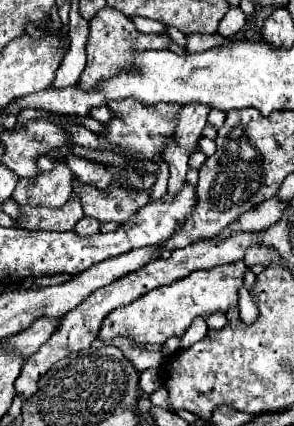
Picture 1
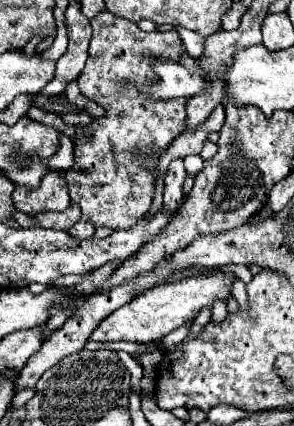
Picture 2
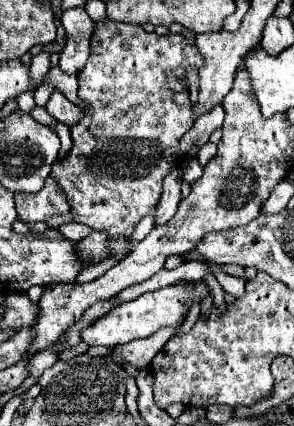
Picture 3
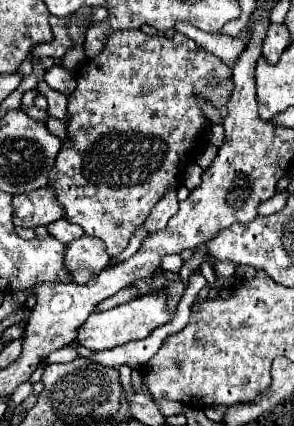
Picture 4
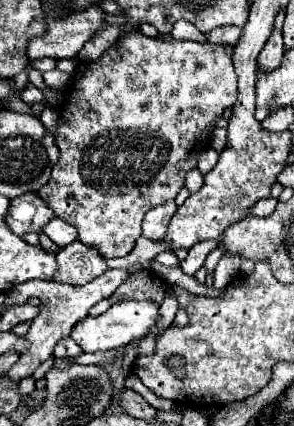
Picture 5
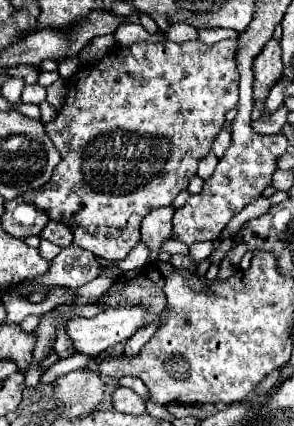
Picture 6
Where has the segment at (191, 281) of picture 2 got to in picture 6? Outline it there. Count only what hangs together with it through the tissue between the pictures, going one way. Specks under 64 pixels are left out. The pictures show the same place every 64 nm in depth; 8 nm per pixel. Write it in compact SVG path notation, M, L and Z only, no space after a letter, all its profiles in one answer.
M126 306L104 310L94 318L72 318L66 322L66 332L74 350L96 358L104 350L126 342L138 328L142 328L146 310L142 306Z

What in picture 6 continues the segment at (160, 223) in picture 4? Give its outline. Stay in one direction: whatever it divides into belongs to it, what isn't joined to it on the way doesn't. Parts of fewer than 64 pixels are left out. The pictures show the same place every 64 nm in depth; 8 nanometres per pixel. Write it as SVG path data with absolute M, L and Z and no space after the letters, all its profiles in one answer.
M172 206L152 210L140 226L140 240L150 248L150 260L158 262L162 242L172 238Z

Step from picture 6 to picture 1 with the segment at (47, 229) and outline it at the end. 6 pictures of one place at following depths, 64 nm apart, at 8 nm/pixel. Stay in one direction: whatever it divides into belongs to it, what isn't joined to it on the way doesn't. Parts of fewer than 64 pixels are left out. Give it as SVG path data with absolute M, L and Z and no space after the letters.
M82 218L76 226L74 226L74 232L78 236L92 236L100 230L100 222L98 220L92 220L92 218Z

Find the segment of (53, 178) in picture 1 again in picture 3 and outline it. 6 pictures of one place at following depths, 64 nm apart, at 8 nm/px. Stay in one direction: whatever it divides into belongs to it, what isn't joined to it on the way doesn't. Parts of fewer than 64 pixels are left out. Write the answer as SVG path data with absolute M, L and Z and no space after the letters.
M48 178L44 188L36 194L14 194L16 200L16 212L18 220L24 224L34 222L46 222L50 216L62 216L68 212L68 200L64 200L64 192L60 192L60 186Z

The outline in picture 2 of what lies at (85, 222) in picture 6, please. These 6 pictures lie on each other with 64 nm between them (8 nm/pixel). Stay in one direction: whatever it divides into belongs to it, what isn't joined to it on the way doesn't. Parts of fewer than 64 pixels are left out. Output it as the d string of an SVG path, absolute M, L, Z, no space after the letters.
M106 10L92 18L92 28L94 34L90 40L90 56L78 76L78 86L82 96L94 100L100 108L106 110L106 114L102 118L94 118L88 126L78 126L82 134L74 140L74 166L66 170L64 180L70 190L70 200L82 210L82 220L94 224L96 228L106 226L110 230L130 230L150 210L158 160L174 142L174 138L184 132L188 104L188 98L152 100L150 96L140 92L140 86L154 84L158 80L150 64L152 58L180 62L182 54L186 54L186 48L178 32L142 32L134 22L128 22Z

